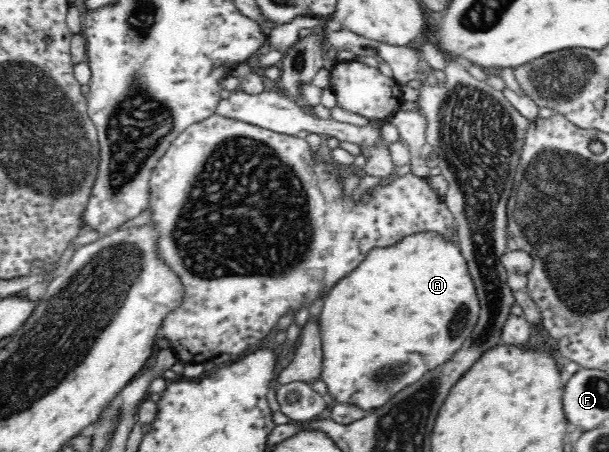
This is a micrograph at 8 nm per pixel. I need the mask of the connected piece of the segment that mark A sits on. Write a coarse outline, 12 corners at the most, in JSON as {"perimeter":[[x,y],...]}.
{"perimeter":[[458,243],[373,248],[326,292],[320,379],[366,414],[477,326]]}

